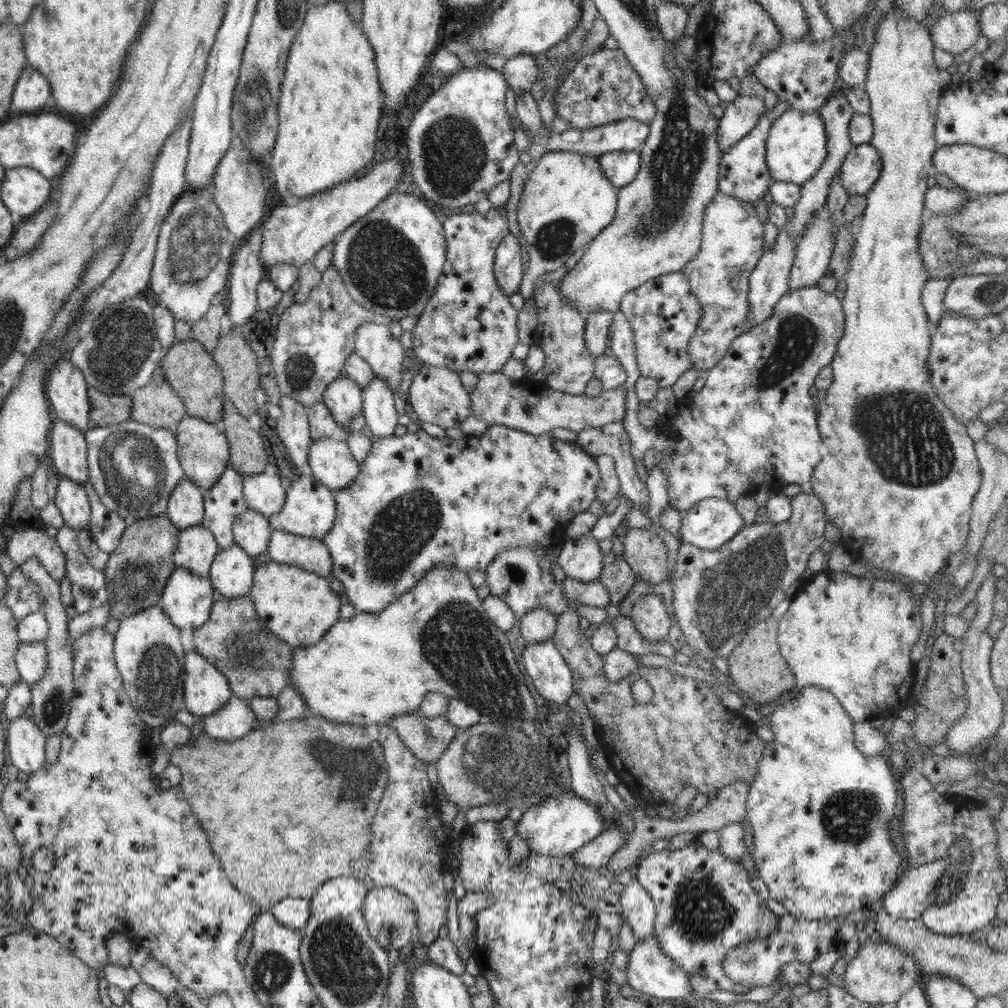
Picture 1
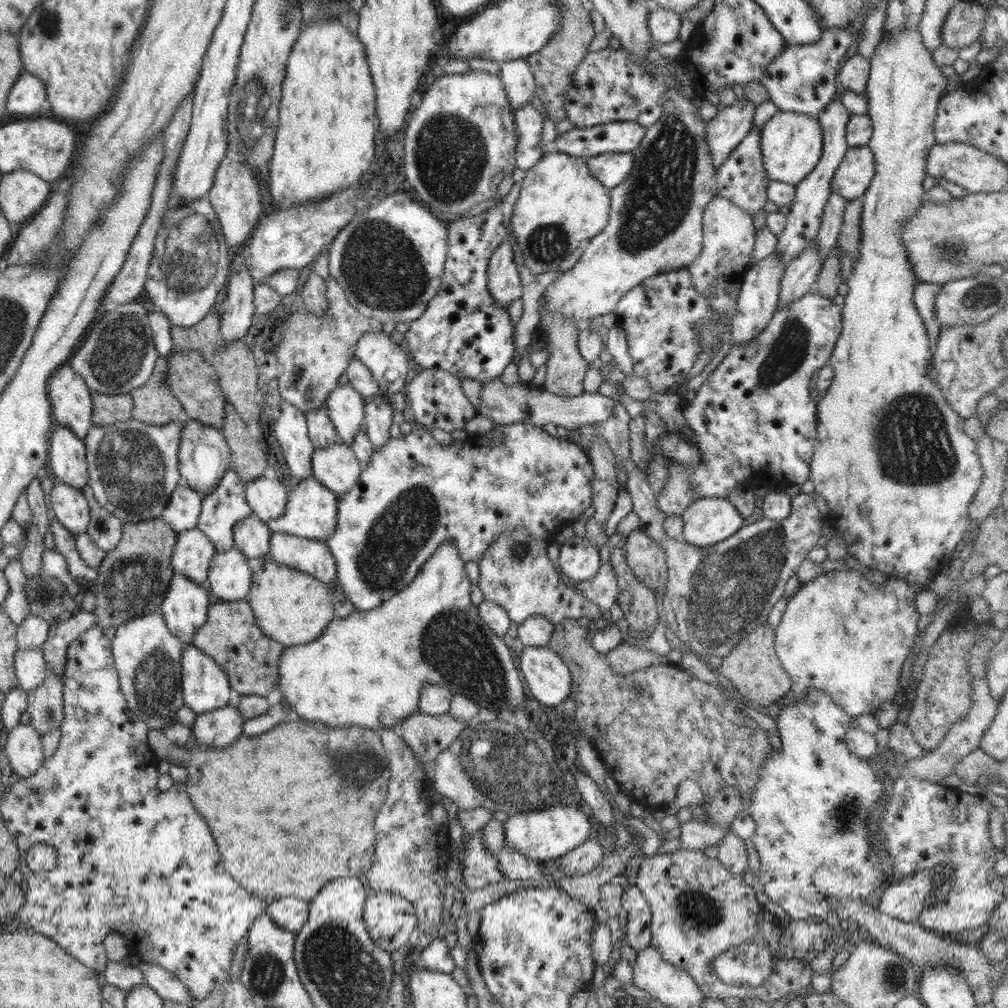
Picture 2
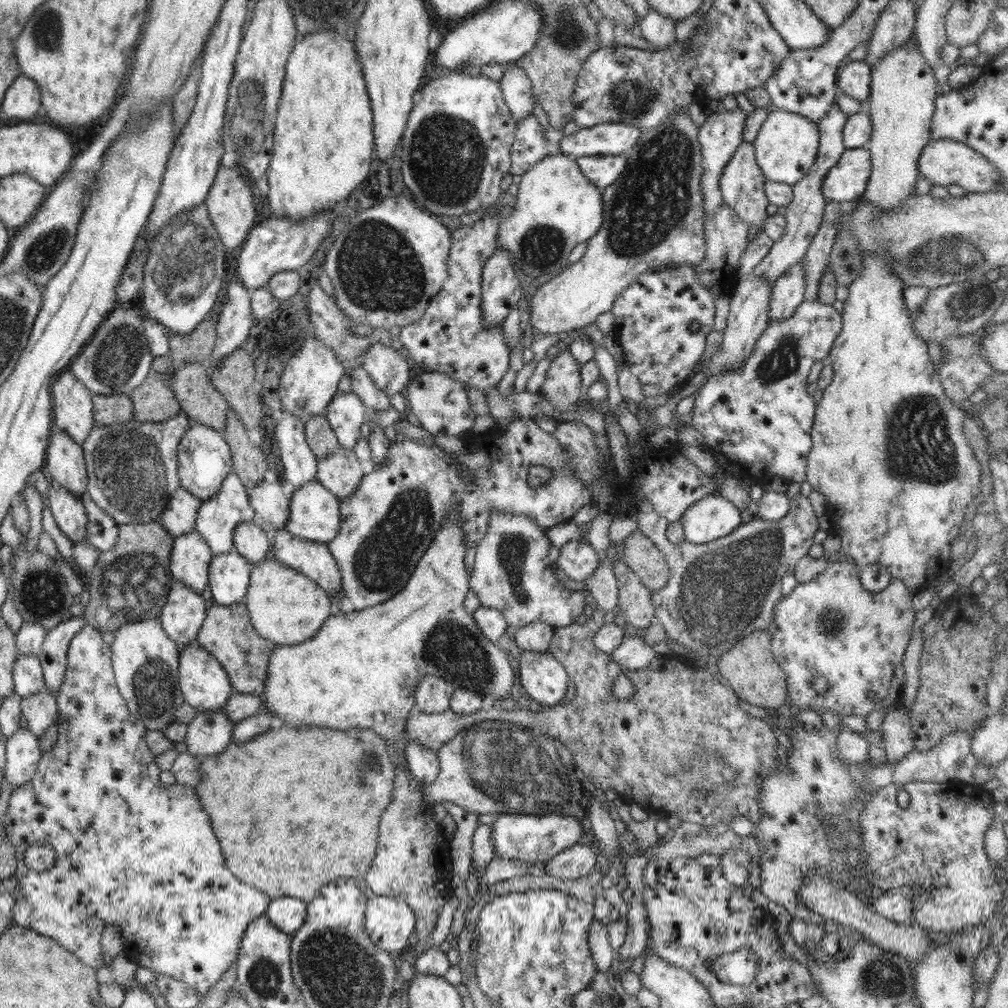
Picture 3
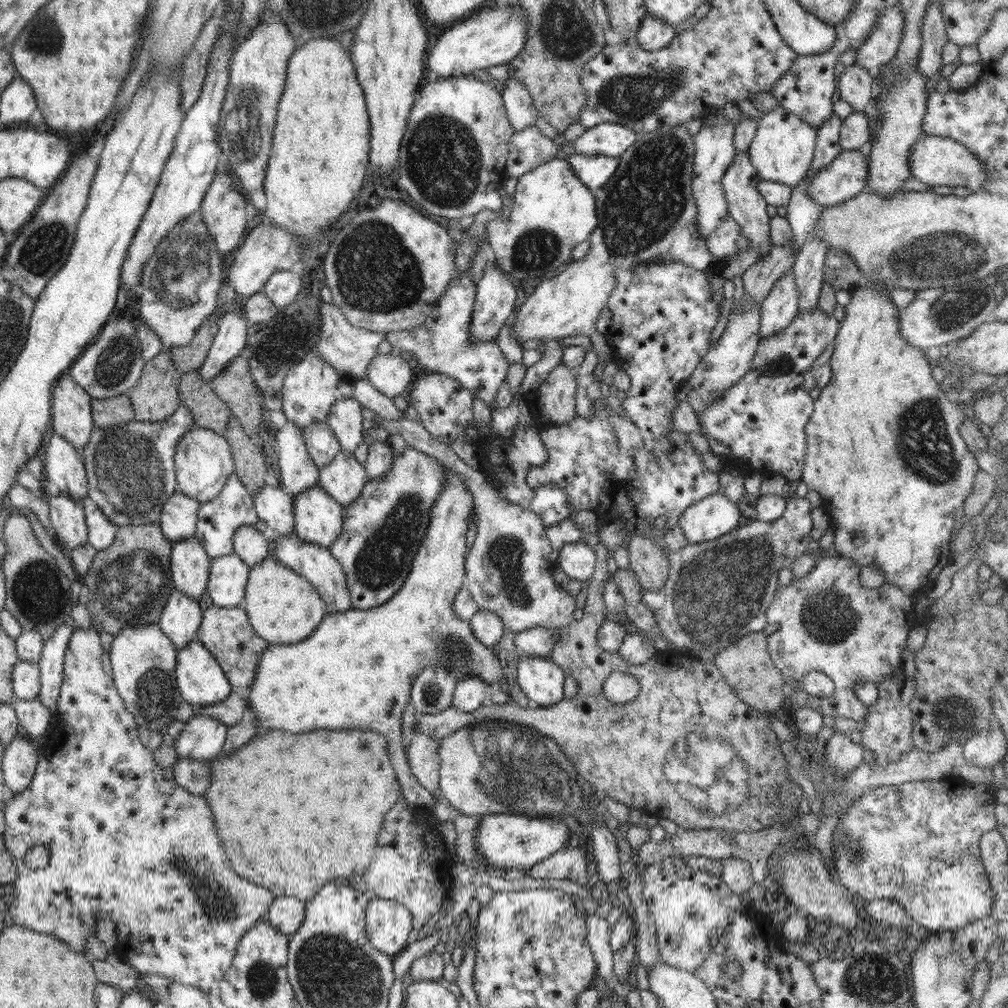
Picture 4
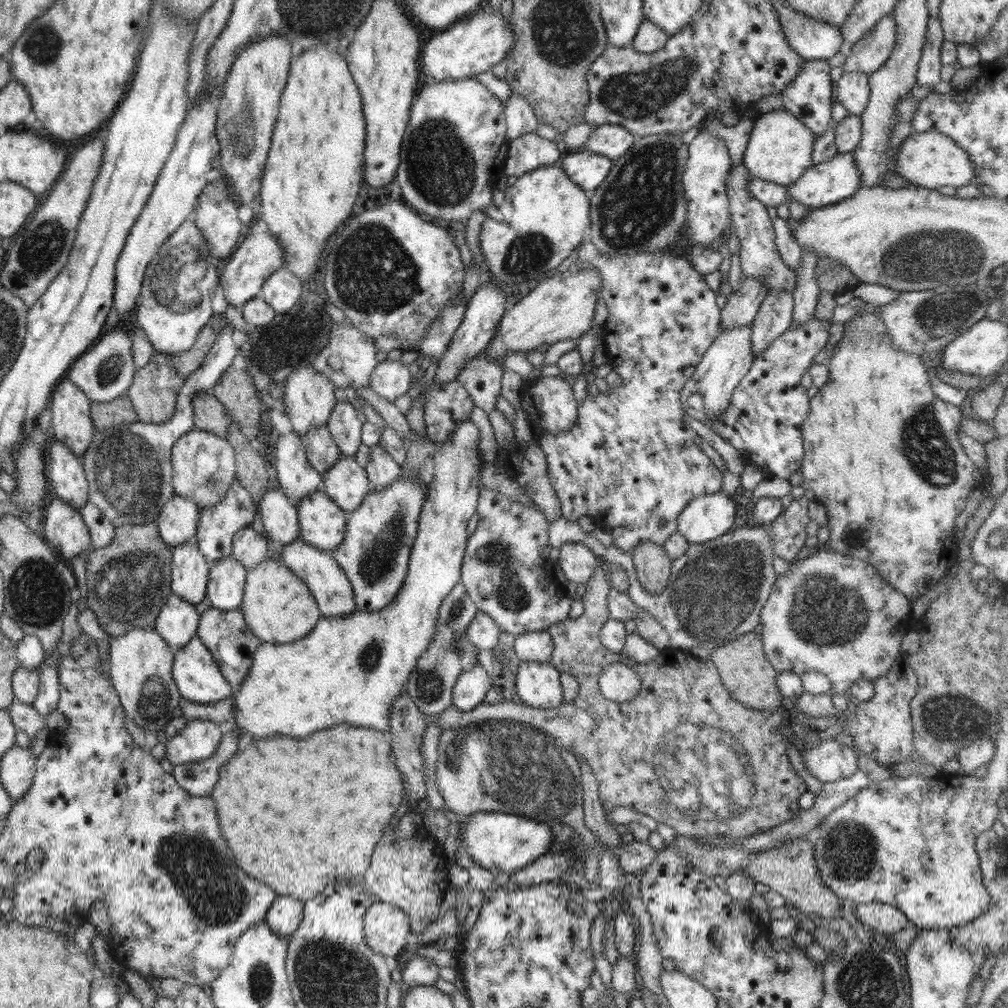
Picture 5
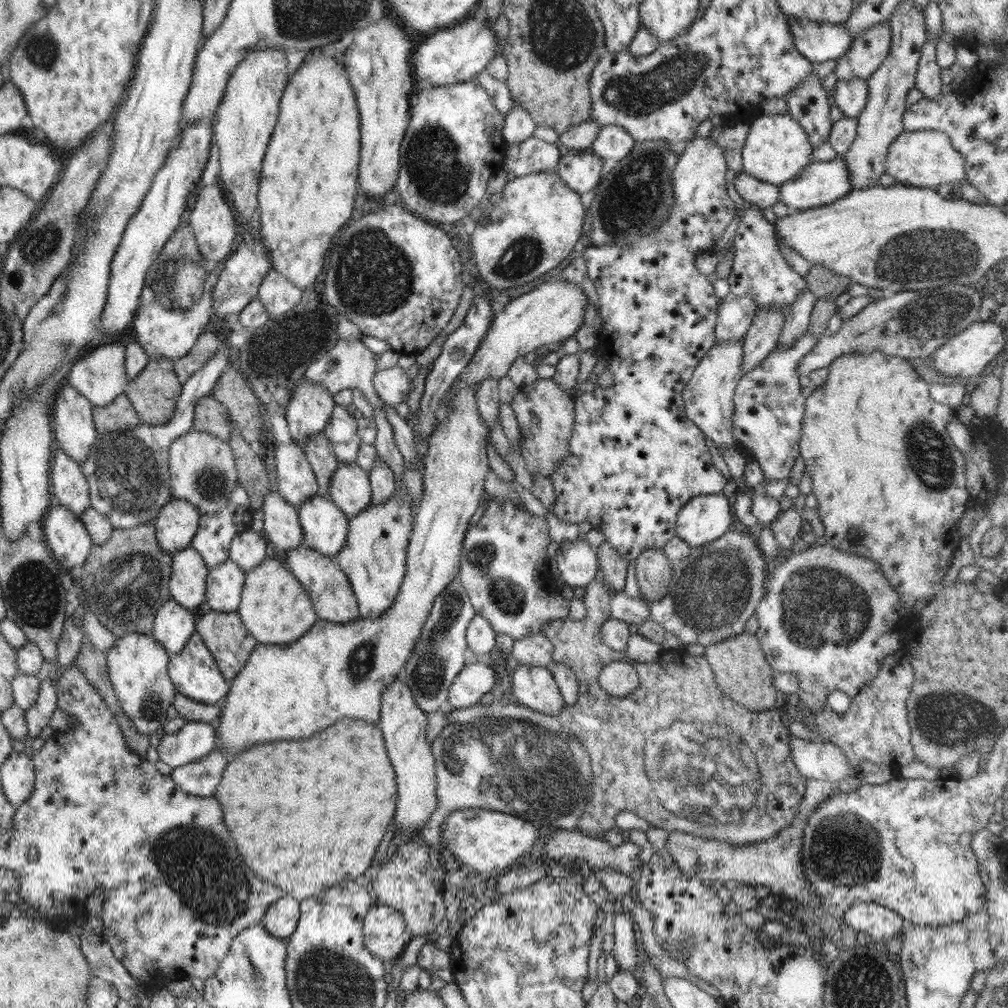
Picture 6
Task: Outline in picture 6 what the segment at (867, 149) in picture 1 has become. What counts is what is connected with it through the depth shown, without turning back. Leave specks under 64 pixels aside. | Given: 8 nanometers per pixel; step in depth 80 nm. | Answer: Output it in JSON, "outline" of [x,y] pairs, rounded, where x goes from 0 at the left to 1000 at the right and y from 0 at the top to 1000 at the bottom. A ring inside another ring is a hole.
{"outline":[[[834,155],[825,160],[813,161],[806,159],[796,169],[794,175],[790,175],[787,179],[778,181],[778,183],[773,185],[773,199],[778,200],[784,209],[813,205],[835,196],[841,189],[846,188],[844,183],[841,164],[839,164],[839,160]]]}

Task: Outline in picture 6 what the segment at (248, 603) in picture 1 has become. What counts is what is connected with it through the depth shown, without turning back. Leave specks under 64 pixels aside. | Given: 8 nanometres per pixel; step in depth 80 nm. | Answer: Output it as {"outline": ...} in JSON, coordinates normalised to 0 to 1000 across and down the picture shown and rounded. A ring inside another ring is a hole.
{"outline":[[[210,606],[206,609],[196,608],[195,626],[210,652],[214,654],[219,670],[226,678],[230,677],[231,673],[240,665],[240,662],[248,653],[248,649],[252,647],[252,643],[257,639],[254,633],[245,626],[235,607]]]}

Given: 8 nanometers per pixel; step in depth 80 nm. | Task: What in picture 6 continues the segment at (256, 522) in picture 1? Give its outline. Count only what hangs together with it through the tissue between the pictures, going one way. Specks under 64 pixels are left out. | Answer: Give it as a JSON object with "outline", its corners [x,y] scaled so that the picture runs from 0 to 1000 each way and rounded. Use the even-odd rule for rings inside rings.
{"outline":[[[249,524],[235,529],[227,544],[227,554],[243,568],[254,563],[264,555],[266,536],[261,528],[255,529]]]}

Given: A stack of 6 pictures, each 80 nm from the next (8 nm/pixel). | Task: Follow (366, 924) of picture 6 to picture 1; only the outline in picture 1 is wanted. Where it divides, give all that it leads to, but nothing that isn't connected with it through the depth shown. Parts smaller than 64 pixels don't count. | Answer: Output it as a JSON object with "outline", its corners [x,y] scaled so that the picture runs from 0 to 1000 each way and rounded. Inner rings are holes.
{"outline":[[[369,880],[360,897],[360,908],[366,928],[379,940],[393,947],[399,939],[407,938],[409,923],[414,920],[414,909],[411,896],[402,887],[391,881]]]}

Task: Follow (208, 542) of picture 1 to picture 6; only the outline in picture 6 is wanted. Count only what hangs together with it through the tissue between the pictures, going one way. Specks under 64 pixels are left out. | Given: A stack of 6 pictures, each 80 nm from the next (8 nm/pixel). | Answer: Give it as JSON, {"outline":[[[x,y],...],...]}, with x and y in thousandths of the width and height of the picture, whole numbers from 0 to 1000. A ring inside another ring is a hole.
{"outline":[[[185,543],[175,547],[170,553],[169,592],[179,602],[196,607],[203,595],[204,575],[207,564],[196,547]]]}

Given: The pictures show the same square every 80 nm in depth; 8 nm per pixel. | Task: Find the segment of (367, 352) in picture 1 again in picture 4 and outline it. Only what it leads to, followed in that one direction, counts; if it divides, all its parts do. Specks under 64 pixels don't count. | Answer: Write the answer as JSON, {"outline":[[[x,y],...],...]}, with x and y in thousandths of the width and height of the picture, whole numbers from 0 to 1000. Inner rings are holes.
{"outline":[[[373,350],[362,373],[375,389],[388,396],[403,392],[412,376],[406,358],[398,352],[391,353],[387,350],[379,352]]]}

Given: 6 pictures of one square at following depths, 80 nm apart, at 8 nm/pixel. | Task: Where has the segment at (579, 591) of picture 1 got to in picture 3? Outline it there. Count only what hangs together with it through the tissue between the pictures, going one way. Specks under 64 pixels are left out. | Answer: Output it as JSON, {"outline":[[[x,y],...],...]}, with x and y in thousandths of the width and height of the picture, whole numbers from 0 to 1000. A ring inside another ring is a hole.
{"outline":[[[600,552],[589,570],[579,577],[579,586],[583,586],[587,594],[591,595],[593,603],[599,610],[614,606],[614,583],[607,562],[605,554]]]}

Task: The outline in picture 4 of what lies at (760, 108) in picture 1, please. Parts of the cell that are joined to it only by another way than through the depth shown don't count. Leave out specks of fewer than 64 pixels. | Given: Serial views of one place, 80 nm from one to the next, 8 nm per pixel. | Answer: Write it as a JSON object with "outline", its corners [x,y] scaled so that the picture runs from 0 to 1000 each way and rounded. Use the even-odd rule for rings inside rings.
{"outline":[[[716,116],[714,124],[696,125],[694,131],[688,135],[688,177],[687,177],[686,188],[691,206],[692,231],[698,238],[710,229],[715,218],[723,214],[716,179],[731,152],[728,148],[730,124],[730,122],[726,122],[726,119]]]}

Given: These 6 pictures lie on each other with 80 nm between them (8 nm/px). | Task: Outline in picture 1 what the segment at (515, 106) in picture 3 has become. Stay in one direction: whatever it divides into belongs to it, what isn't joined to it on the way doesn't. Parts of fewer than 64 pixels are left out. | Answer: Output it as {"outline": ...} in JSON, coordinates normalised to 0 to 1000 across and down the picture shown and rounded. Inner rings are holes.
{"outline":[[[515,54],[503,59],[497,71],[503,84],[511,92],[527,89],[528,84],[535,75],[535,67],[529,55]]]}

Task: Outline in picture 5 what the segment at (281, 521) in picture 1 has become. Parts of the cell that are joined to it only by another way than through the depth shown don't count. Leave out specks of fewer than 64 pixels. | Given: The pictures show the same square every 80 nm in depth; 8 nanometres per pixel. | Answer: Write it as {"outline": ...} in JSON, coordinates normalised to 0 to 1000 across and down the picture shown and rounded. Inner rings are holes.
{"outline":[[[319,485],[295,499],[298,534],[315,545],[328,548],[341,536],[345,509]]]}

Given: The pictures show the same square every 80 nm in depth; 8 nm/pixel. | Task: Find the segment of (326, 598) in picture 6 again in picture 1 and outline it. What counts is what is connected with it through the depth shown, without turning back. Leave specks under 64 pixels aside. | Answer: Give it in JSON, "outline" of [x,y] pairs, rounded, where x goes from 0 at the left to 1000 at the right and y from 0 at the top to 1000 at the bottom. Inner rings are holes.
{"outline":[[[270,526],[264,548],[272,558],[292,561],[328,574],[330,556],[318,535]]]}

